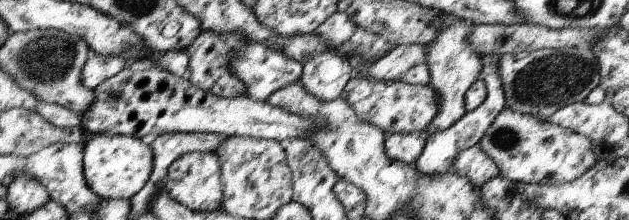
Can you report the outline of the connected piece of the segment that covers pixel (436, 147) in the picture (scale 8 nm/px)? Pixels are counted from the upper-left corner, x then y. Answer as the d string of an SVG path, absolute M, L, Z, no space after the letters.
M493 54L492 56L484 56L483 68L480 78L484 80L487 96L482 105L479 105L474 111L466 112L457 122L454 122L452 127L449 127L443 132L429 134L426 140L423 152L415 161L415 168L425 176L438 176L444 174L454 173L453 163L456 156L465 149L471 148L473 145L479 143L486 130L492 125L492 122L497 118L498 113L502 108L506 107L506 98L503 90L503 85L498 75L498 58Z

